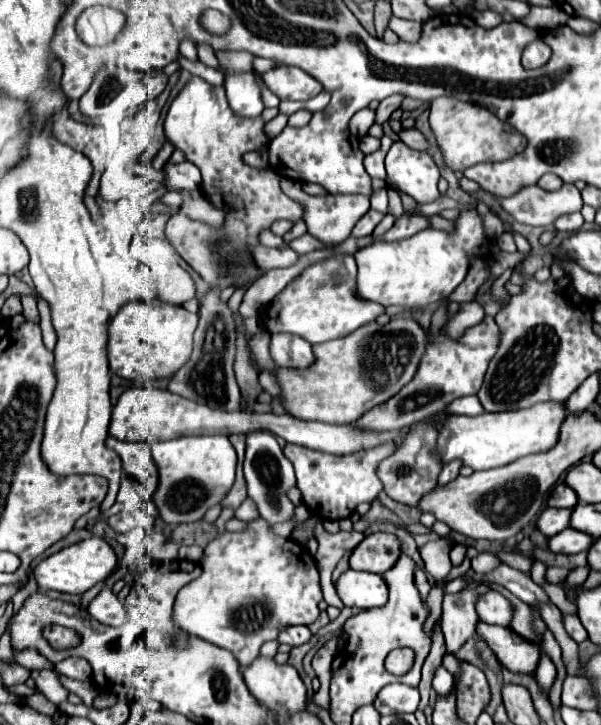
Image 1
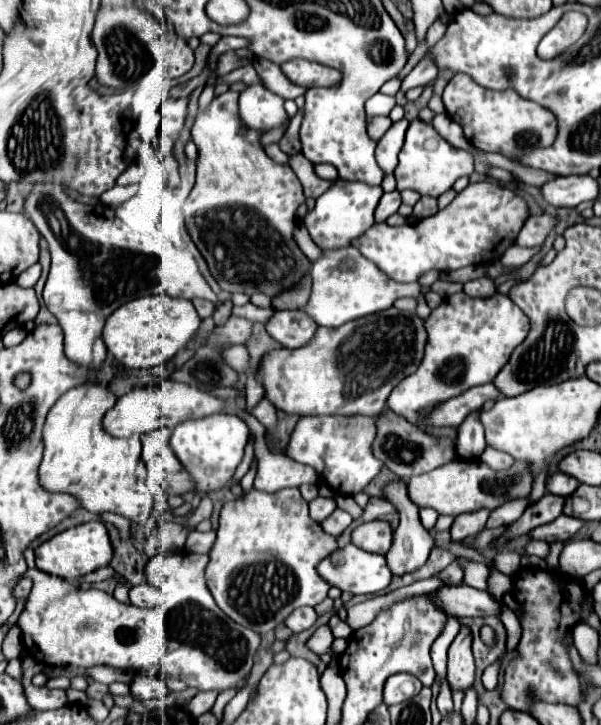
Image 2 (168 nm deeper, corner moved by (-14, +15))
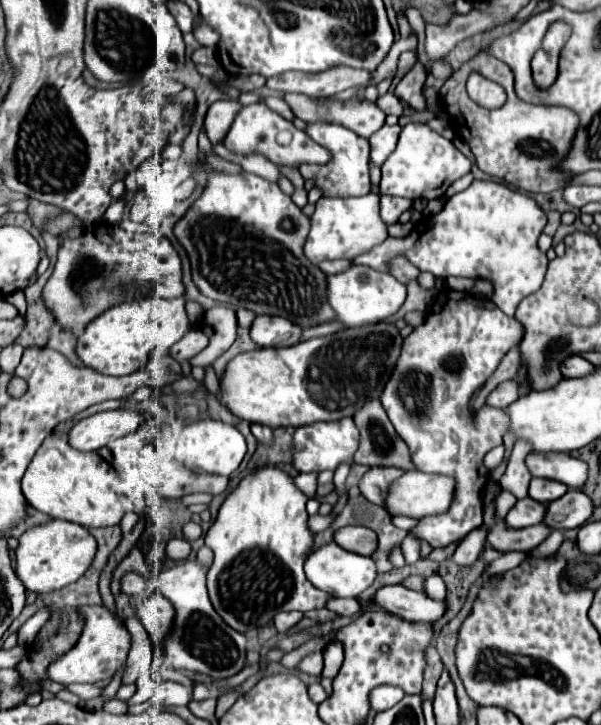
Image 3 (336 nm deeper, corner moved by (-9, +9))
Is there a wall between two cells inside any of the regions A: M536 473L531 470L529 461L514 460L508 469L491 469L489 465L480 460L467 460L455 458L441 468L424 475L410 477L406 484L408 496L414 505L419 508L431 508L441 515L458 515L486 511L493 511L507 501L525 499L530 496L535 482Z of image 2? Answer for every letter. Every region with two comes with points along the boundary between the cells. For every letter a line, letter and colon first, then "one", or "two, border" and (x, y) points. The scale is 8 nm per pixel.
A: one

